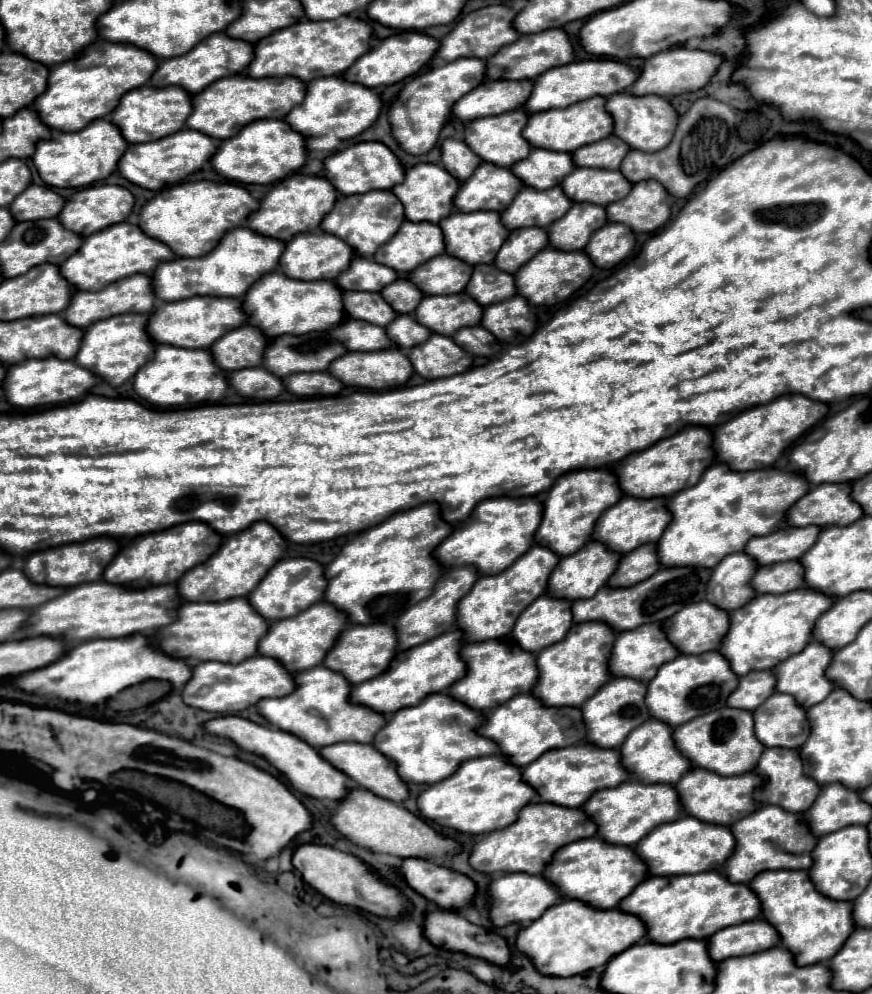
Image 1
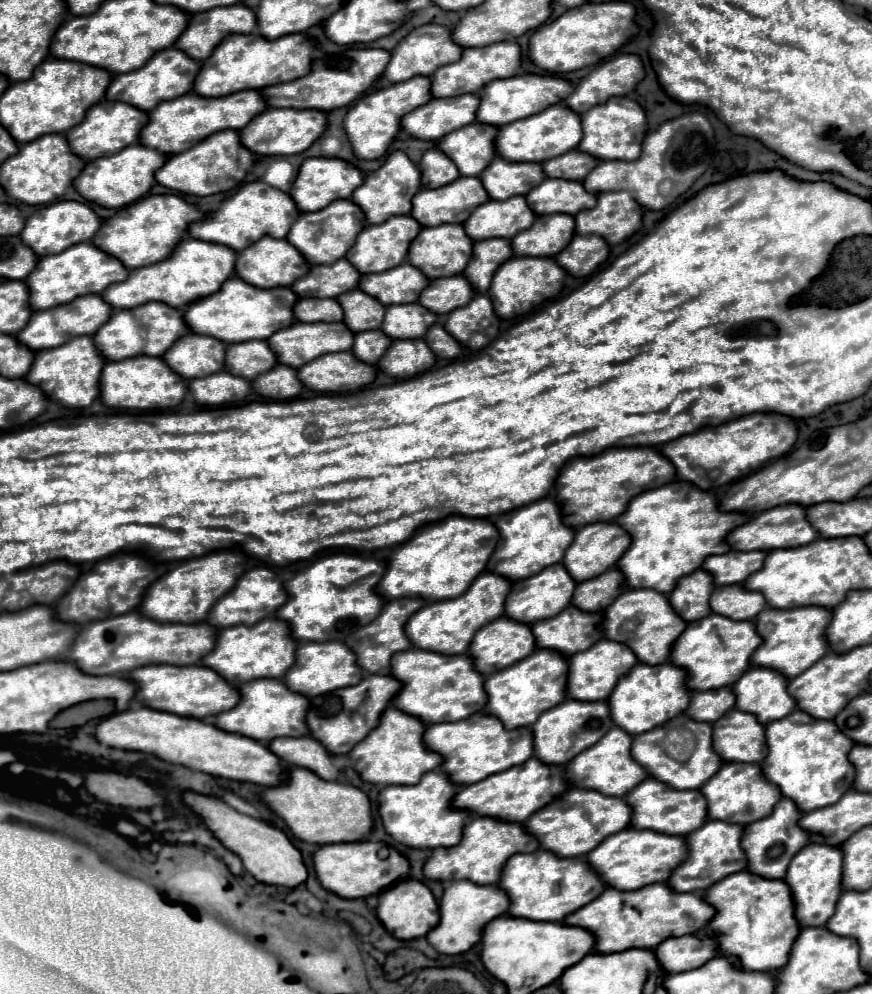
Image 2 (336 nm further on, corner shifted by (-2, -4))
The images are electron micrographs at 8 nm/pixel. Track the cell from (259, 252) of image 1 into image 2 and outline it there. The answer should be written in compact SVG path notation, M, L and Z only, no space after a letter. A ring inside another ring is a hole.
M186 237L170 259L132 269L128 279L122 283L110 285L102 299L110 303L114 309L132 309L136 305L144 305L148 301L160 301L170 307L184 309L192 301L198 301L200 297L208 297L208 293L216 293L220 285L228 277L232 277L232 261L236 261L236 251L228 249L226 245L212 245L210 241L196 241L194 237Z

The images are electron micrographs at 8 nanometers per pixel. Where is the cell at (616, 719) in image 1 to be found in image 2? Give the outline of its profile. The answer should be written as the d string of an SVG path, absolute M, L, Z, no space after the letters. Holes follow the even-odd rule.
M562 701L560 705L548 709L546 713L542 713L538 717L538 721L532 725L534 731L534 755L538 759L542 759L548 765L566 765L568 761L572 761L572 757L576 757L576 753L582 753L584 749L592 747L596 741L600 741L600 737L604 737L604 733L608 729L612 729L612 717L608 717L608 705L604 705L604 701Z

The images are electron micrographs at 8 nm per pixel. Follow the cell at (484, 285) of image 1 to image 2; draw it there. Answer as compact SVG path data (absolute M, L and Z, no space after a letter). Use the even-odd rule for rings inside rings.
M454 275L434 279L422 291L418 303L438 315L448 315L452 309L468 305L472 297L476 297L476 289L472 287L472 283L462 275Z

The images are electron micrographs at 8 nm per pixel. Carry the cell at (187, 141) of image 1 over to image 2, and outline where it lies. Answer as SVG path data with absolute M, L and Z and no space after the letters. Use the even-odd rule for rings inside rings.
M128 145L120 153L100 157L94 161L88 161L84 171L74 181L74 187L78 193L82 193L86 199L102 205L102 207L124 207L132 201L138 201L144 197L150 187L154 185L152 173L156 173L156 165L164 165L164 153L156 153L156 149L144 149L144 145Z

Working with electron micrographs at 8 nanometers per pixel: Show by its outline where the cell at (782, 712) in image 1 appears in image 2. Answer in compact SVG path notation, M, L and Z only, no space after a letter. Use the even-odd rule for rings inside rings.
M738 709L728 711L724 717L712 723L714 727L714 751L724 761L740 761L740 763L760 763L768 755L768 745L764 745L764 725L756 721L756 717L748 717L748 713L740 713Z

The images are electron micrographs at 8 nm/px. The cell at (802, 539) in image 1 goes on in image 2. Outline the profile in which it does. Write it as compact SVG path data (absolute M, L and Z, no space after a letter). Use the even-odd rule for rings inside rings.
M728 551L724 555L712 555L704 561L702 569L714 575L716 585L734 585L744 583L748 573L756 573L764 565L764 551Z

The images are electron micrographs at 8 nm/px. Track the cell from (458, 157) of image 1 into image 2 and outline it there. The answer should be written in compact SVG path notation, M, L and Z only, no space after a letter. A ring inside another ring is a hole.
M428 149L420 161L420 169L422 169L422 185L430 189L444 187L460 177L456 165L452 165L452 161L448 161L448 157L440 153L440 149Z

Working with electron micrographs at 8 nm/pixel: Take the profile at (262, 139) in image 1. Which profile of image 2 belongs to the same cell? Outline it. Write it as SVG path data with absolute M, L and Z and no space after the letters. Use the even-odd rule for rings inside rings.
M226 129L226 131L210 135L208 139L200 141L188 151L170 155L168 161L156 171L156 179L160 185L168 189L204 197L204 195L214 195L220 191L234 189L246 177L254 161L256 161L254 153L248 153L248 149L240 145L240 137L236 137L236 131Z

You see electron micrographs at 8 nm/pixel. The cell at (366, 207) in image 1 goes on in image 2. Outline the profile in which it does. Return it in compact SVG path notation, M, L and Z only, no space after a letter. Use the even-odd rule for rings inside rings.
M350 199L334 201L326 209L320 209L316 213L302 213L296 223L292 225L288 233L288 241L306 257L308 263L320 265L320 263L334 263L348 253L352 247L352 241L356 241L360 229L366 225L366 215L364 211Z

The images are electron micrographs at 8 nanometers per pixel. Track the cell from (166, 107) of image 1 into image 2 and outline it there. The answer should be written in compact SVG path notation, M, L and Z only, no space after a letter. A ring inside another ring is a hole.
M100 101L88 109L84 121L66 133L72 153L92 161L96 157L118 153L120 149L136 143L136 133L140 133L140 125L144 125L144 113L140 109L132 109L132 105L124 105L122 101Z

